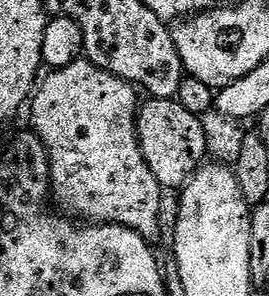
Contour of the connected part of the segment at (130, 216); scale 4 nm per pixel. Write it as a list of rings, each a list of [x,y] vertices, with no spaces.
[[[77,60],[66,67],[51,69],[41,79],[32,98],[33,129],[41,135],[46,149],[50,152],[53,197],[57,201],[59,198],[68,209],[75,210],[70,211],[75,215],[83,214],[78,215],[83,219],[93,220],[98,224],[116,222],[122,226],[131,226],[146,239],[155,240],[154,238],[162,234],[158,217],[162,214],[163,183],[148,161],[147,151],[139,138],[140,101],[138,102],[137,94],[139,91],[135,83],[127,80],[121,73],[105,65],[102,67],[94,62],[84,61]]]

